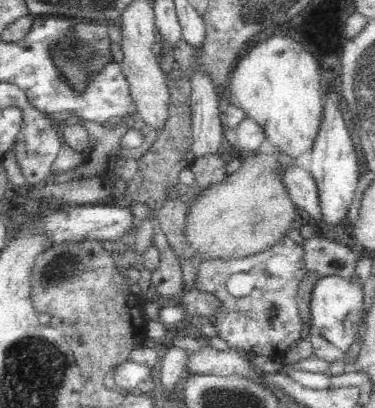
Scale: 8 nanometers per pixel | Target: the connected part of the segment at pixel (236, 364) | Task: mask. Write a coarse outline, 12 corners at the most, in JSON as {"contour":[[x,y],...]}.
{"contour":[[206,345],[189,357],[188,374],[251,378],[248,358]]}

